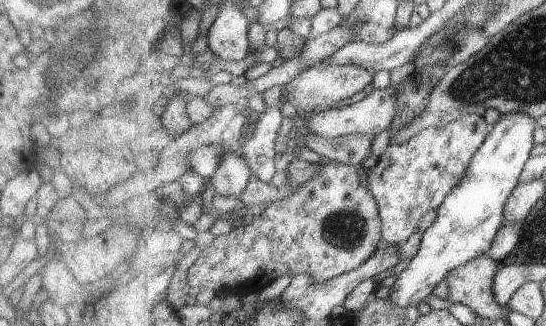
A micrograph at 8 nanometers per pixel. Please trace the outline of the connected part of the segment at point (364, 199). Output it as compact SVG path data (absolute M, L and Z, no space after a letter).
M327 161L314 178L310 178L283 200L271 203L252 224L232 228L229 234L216 237L211 246L202 248L201 255L189 268L186 277L190 278L190 287L198 287L217 295L236 293L242 296L250 292L259 293L280 276L294 278L306 274L316 284L322 284L359 268L383 244L383 223L375 196L368 188L367 170L364 166Z

